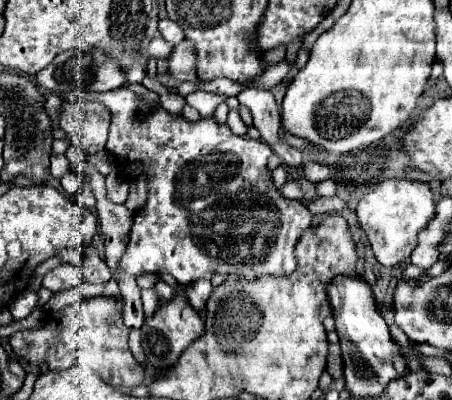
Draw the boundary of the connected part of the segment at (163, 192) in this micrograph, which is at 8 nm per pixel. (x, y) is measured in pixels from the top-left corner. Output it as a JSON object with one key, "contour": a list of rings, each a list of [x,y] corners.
{"contour":[[[118,88],[110,92],[70,92],[64,102],[76,104],[80,100],[102,102],[112,116],[110,136],[106,150],[112,154],[114,162],[122,168],[138,166],[146,172],[148,200],[146,206],[134,214],[134,224],[130,230],[130,240],[126,244],[124,256],[120,258],[118,270],[112,274],[122,276],[142,276],[142,274],[170,274],[182,286],[196,282],[200,278],[210,280],[212,274],[242,274],[246,280],[254,280],[260,274],[284,276],[296,268],[294,244],[312,224],[310,210],[298,200],[288,200],[274,186],[272,174],[266,166],[272,150],[260,140],[248,140],[248,136],[236,136],[228,124],[216,122],[212,116],[200,118],[198,122],[188,122],[184,116],[174,116],[162,106],[150,106],[142,112],[142,96]]]}

